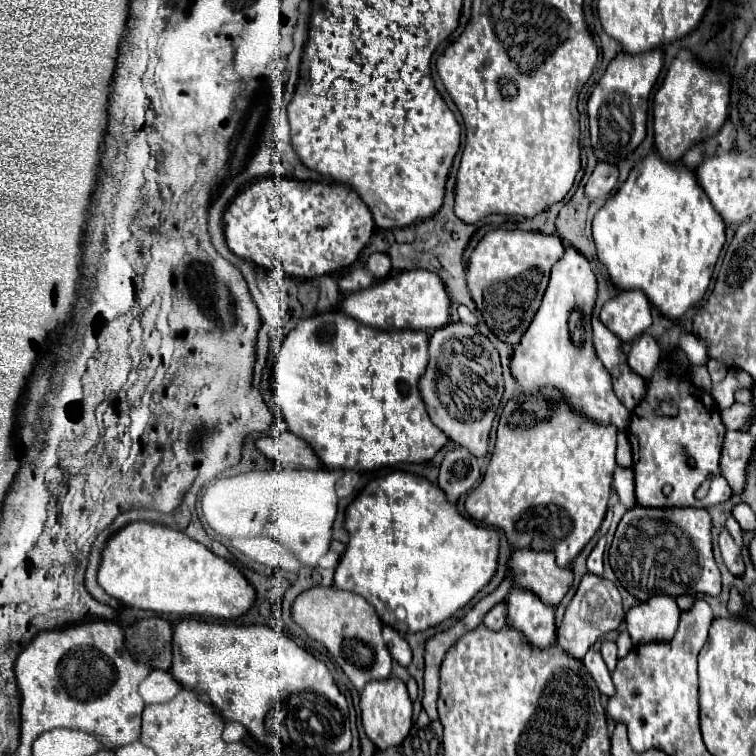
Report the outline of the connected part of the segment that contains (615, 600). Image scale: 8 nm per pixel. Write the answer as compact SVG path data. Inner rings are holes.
M585 574L579 582L579 588L567 606L565 618L557 630L557 646L563 648L567 654L573 658L581 660L585 652L609 630L617 630L621 620L623 620L623 606L621 606L621 596L619 590L611 580L605 580L595 574Z

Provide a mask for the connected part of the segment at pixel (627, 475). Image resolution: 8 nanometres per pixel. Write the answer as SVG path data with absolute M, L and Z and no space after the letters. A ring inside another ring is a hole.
M617 466L615 468L615 480L613 480L613 488L619 494L619 500L631 508L635 504L635 474L633 468L623 468Z

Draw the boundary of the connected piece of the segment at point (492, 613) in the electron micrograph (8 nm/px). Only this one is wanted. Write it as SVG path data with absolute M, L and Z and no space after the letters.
M505 602L493 606L493 608L485 614L485 618L483 618L483 626L489 628L489 630L495 630L495 632L501 630L501 628L505 626Z

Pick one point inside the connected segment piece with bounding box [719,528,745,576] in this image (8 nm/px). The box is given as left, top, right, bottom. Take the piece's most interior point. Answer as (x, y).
(730, 551)

